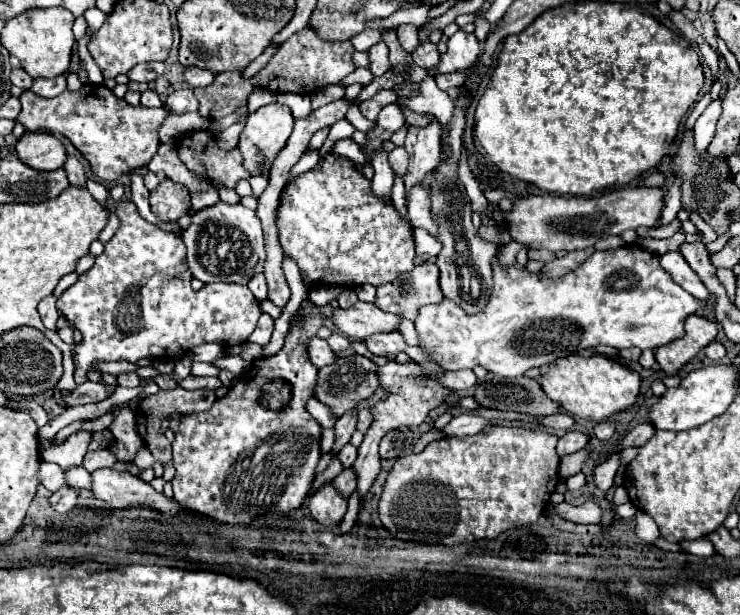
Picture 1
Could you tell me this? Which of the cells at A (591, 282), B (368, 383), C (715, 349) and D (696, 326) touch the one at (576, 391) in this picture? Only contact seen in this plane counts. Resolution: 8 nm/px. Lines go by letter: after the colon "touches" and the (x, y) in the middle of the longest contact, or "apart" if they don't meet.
A: touches (565, 356)
B: apart
C: apart
D: apart

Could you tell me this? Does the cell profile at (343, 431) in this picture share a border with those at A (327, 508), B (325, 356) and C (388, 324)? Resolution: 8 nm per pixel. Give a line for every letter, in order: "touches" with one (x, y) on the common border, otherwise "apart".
A: apart
B: apart
C: apart

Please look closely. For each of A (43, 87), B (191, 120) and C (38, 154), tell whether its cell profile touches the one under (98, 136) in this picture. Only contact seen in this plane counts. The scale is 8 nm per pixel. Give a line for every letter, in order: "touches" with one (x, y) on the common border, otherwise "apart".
A: touches (46, 97)
B: touches (161, 124)
C: touches (37, 131)

